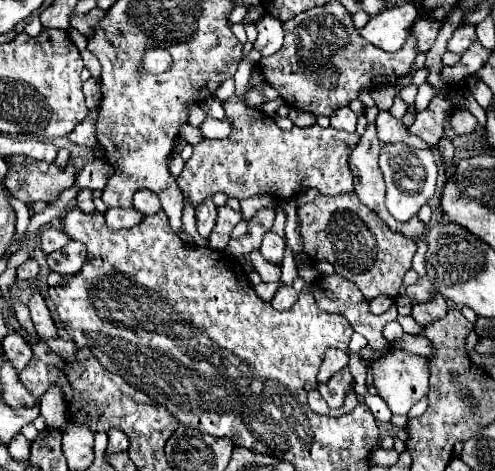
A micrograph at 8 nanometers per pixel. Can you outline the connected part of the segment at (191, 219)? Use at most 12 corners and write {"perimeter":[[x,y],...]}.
{"perimeter":[[187,198],[183,210],[183,230],[193,240],[205,242],[195,230],[195,206]]}

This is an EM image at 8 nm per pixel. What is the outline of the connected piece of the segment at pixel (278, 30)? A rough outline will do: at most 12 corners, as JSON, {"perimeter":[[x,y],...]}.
{"perimeter":[[265,14],[255,26],[253,44],[261,56],[283,44],[283,22]]}

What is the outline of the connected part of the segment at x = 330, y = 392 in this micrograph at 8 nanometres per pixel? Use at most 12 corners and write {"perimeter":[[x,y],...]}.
{"perimeter":[[347,368],[331,376],[317,390],[331,408],[345,400],[353,378]]}

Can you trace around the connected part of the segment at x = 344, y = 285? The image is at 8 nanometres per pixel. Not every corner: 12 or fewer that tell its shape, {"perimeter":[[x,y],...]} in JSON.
{"perimeter":[[339,274],[313,282],[319,308],[347,318],[371,348],[383,350],[383,326],[397,318],[369,312],[355,284]]}

